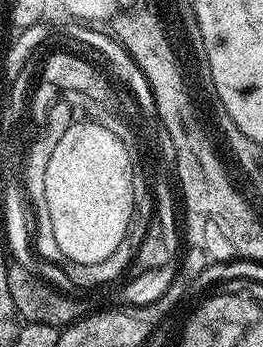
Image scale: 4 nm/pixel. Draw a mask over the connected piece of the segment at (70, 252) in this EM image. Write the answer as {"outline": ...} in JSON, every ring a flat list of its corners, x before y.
{"outline":[[78,120,68,128,54,145,48,170,44,175,44,196,47,198,48,216,51,217,54,241,59,245,67,263,75,262,79,268,100,264,108,260,124,240,133,204,128,200,128,167,126,152,106,127,95,120]]}

